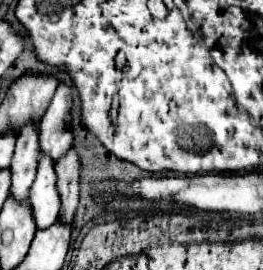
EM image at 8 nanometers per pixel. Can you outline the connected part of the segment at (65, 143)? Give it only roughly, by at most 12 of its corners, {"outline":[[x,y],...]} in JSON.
{"outline":[[60,84],[40,120],[40,148],[58,160],[72,146],[72,92]]}

